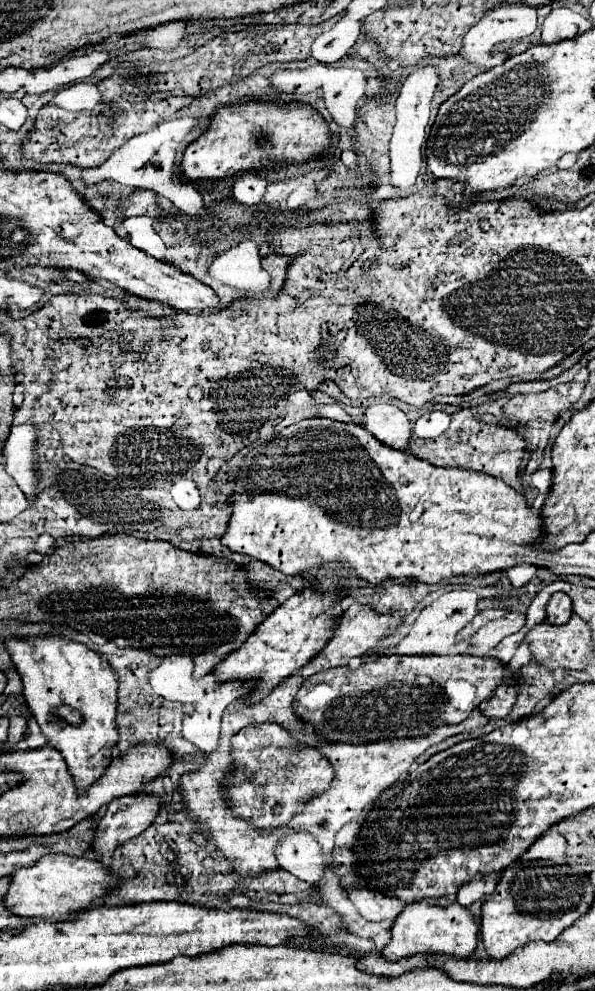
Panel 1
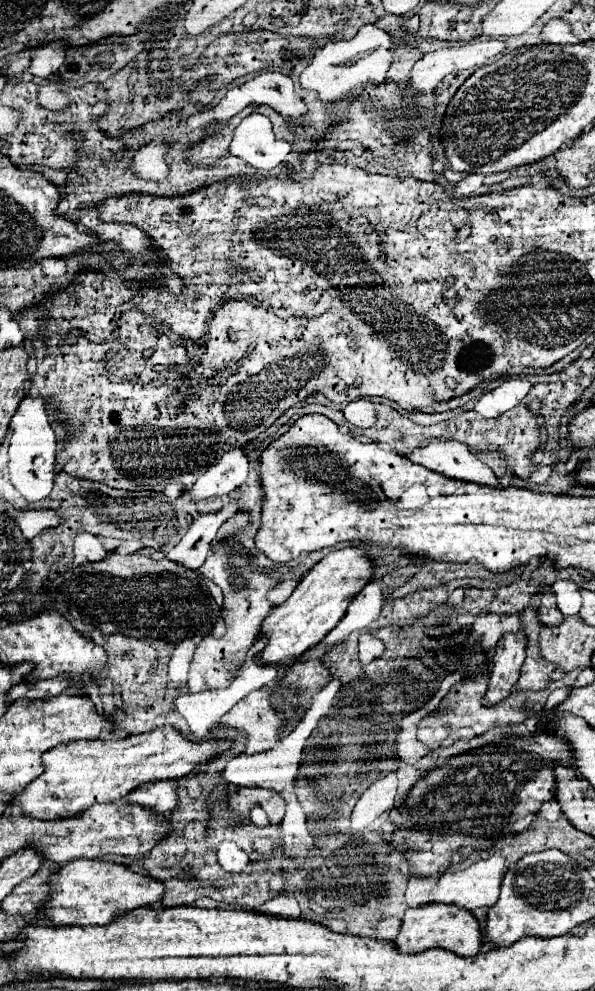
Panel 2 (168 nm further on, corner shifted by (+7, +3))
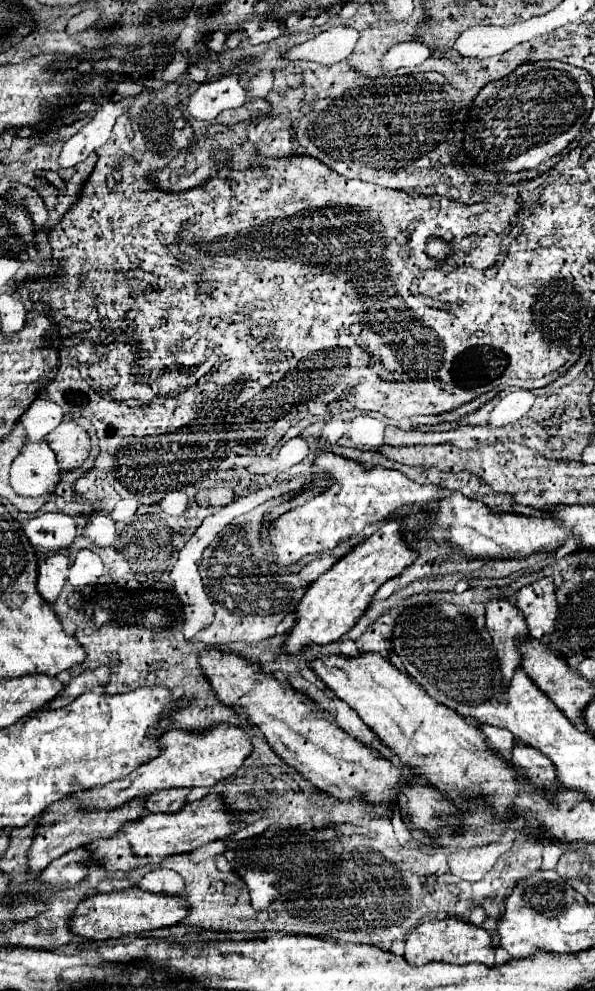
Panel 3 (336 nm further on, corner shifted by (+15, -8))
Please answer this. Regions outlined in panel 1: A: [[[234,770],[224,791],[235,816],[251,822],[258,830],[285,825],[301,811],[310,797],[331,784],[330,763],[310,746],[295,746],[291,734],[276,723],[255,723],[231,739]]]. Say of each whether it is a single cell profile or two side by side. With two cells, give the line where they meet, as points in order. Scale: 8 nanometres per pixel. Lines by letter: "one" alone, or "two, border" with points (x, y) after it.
A: one

